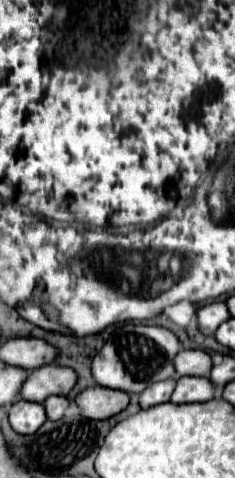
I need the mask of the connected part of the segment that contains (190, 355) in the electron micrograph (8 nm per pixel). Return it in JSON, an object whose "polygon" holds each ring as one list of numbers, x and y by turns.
{"polygon":[[180,350,174,358,176,378,180,376,204,376,212,368,212,360,204,350]]}

